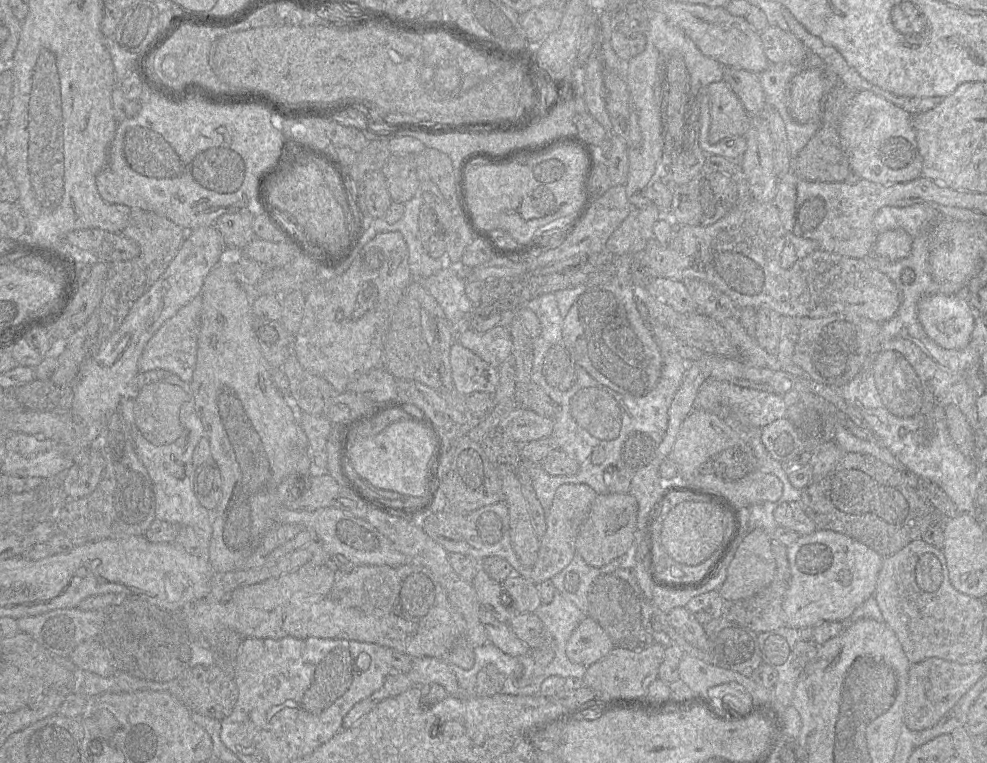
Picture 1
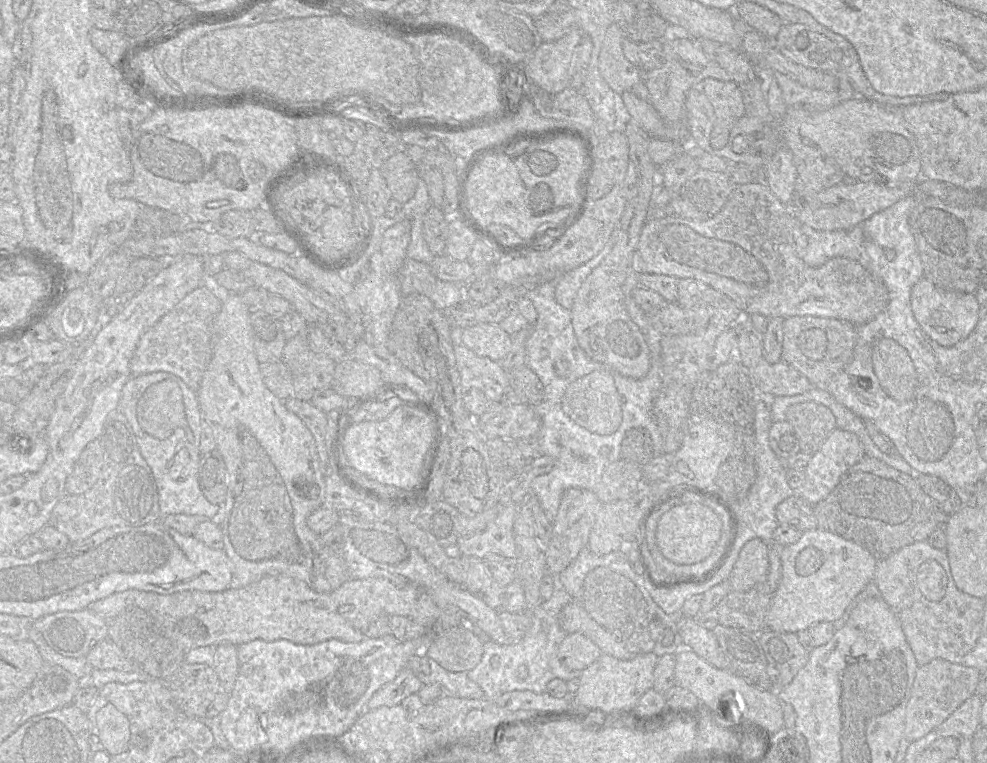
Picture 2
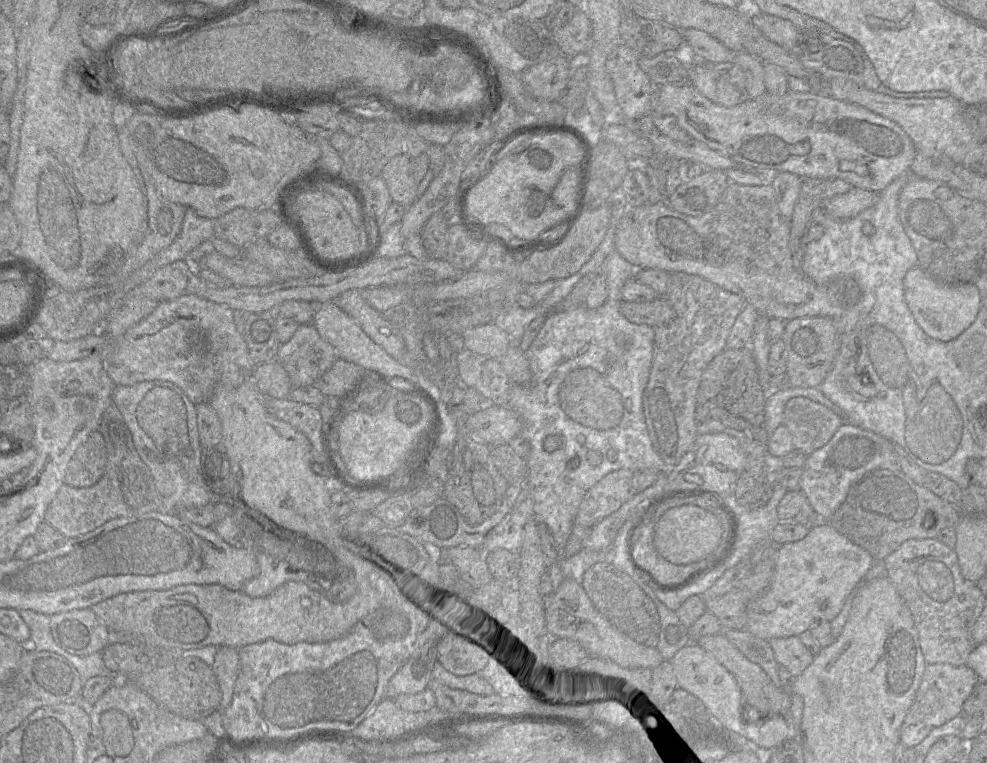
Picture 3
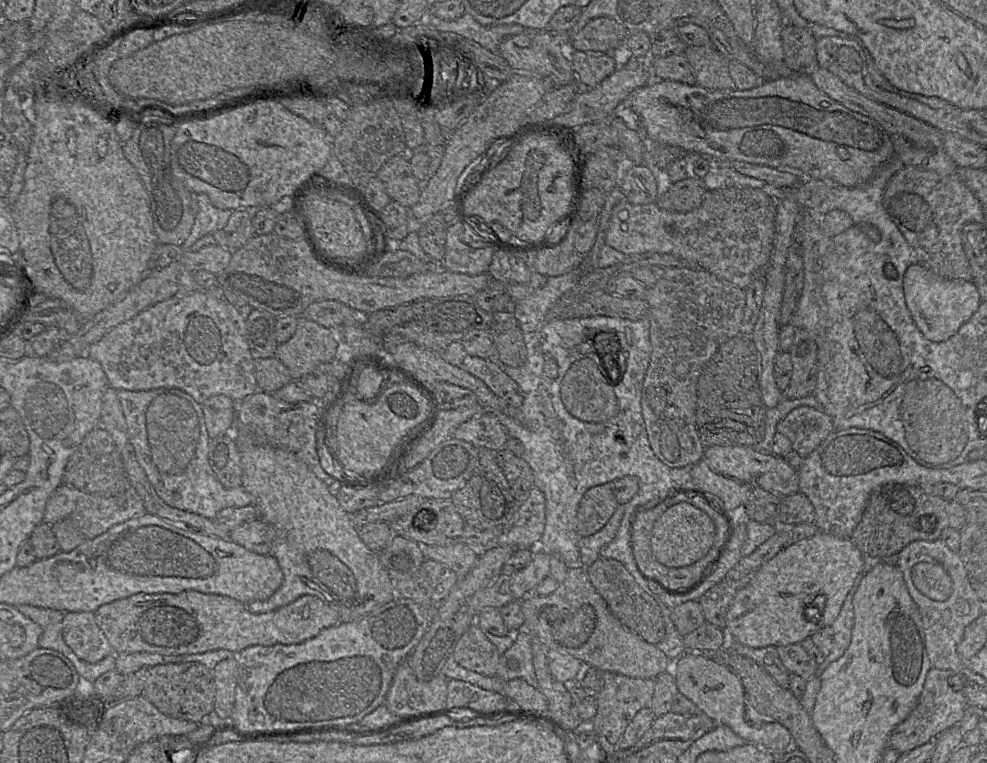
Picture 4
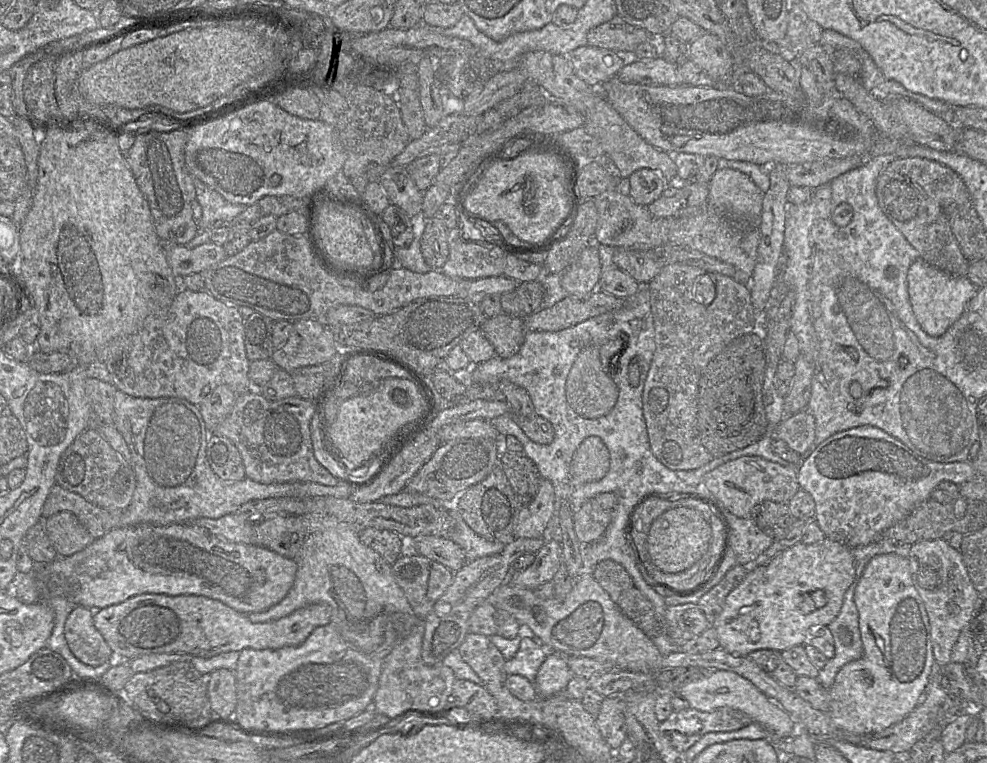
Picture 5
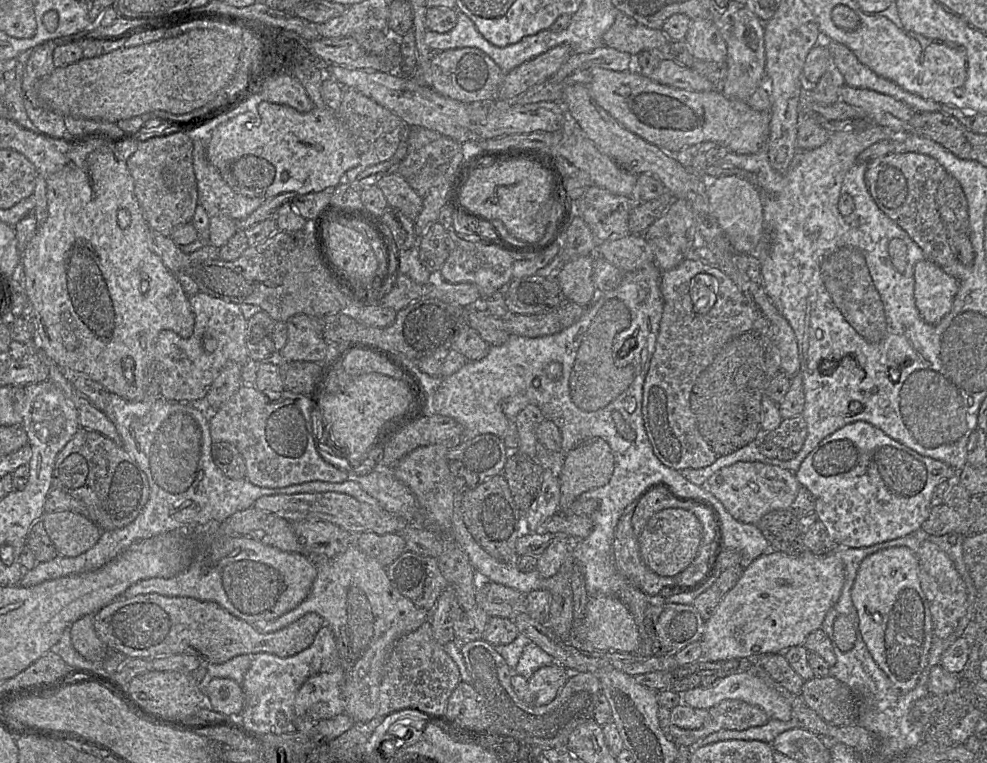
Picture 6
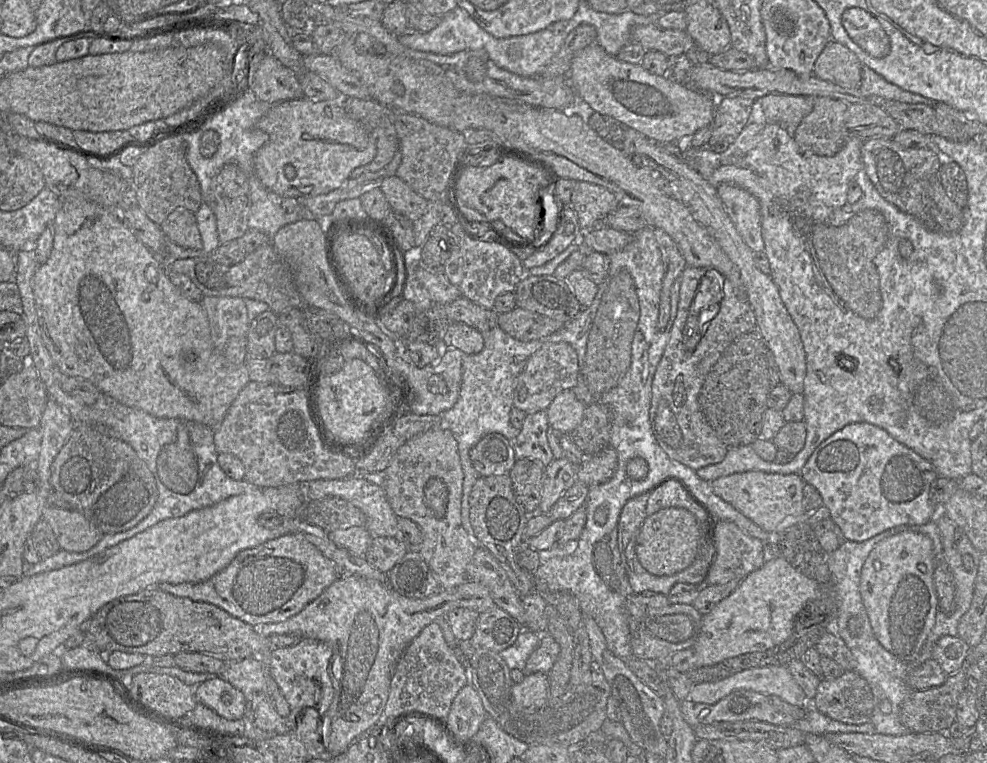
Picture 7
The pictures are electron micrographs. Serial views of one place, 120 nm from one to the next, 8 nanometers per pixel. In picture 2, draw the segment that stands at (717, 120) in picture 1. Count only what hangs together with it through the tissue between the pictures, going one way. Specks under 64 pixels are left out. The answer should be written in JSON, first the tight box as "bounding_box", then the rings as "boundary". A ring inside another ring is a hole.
{"bounding_box":[697,78,745,149],"boundary":[[[712,78],[703,80],[697,87],[713,107],[715,120],[710,139],[715,149],[721,149],[727,144],[733,126],[745,114],[743,93],[733,81]]]}

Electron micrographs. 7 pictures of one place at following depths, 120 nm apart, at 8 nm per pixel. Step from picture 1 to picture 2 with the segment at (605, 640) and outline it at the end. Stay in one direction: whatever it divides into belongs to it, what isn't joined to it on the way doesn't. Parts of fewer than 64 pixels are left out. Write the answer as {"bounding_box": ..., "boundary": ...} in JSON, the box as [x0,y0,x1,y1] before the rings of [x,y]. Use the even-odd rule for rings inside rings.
{"bounding_box":[558,634,602,671],"boundary":[[[567,634],[558,649],[558,659],[570,670],[582,671],[602,655],[599,647],[584,634]]]}

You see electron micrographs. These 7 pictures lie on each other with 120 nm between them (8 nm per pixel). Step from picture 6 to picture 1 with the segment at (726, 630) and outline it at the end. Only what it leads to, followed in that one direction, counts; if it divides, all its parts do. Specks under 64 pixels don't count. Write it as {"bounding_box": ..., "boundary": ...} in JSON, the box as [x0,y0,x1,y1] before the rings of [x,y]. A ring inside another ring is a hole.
{"bounding_box":[783,530,884,628],"boundary":[[[816,530],[787,547],[790,583],[783,599],[785,626],[813,628],[826,621],[841,622],[873,596],[884,558],[857,540],[834,531]]]}

